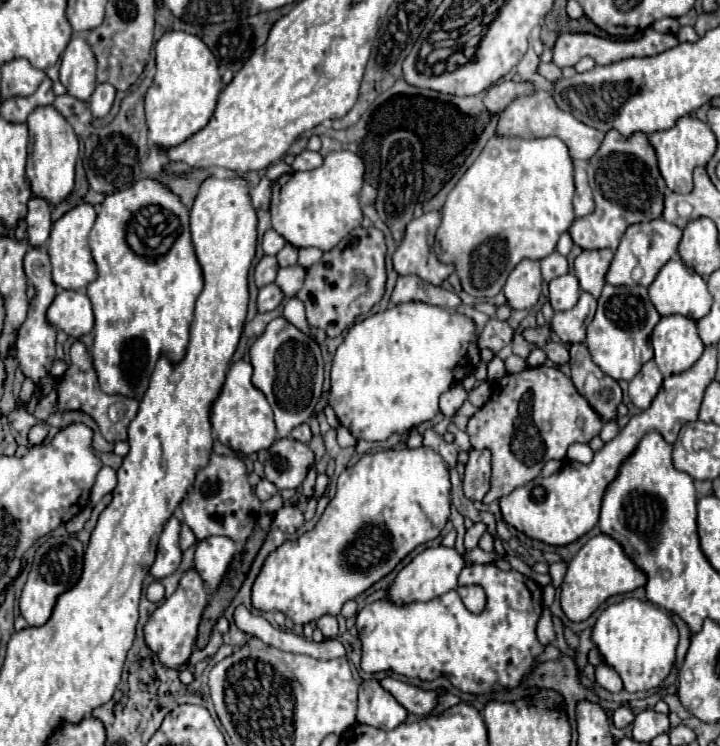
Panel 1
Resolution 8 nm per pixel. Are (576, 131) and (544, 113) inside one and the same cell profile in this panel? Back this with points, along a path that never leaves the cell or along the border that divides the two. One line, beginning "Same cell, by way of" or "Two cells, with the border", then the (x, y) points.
Same cell, by way of (561, 117)

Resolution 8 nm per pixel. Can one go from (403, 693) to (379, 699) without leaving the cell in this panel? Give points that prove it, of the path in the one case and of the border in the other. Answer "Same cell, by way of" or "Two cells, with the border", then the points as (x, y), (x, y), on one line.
Two cells, with the border (380, 681), (382, 687), (387, 692), (390, 692), (394, 699), (409, 713)

